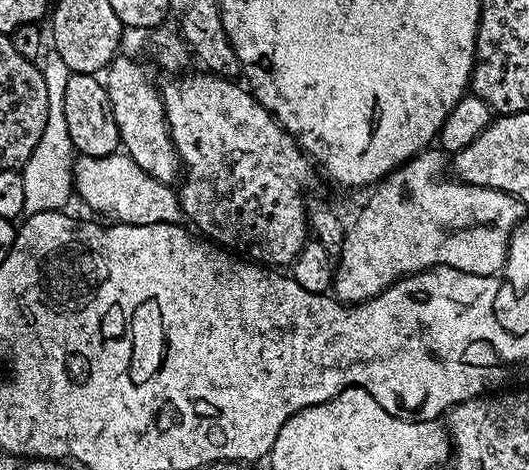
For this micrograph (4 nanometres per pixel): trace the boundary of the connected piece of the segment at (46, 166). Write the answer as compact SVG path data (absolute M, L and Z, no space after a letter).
M54 53L42 56L41 70L45 77L45 89L49 93L49 117L45 117L45 133L41 133L37 149L33 149L33 153L21 168L25 185L23 209L27 215L63 211L66 203L73 199L73 148L69 125L65 125L65 85L69 85L72 71L66 67L61 57Z

